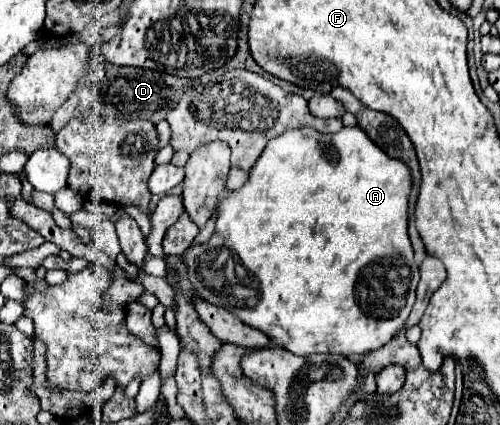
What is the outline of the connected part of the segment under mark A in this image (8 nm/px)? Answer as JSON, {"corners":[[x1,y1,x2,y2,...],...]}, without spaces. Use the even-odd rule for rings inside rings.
{"corners":[[344,127,338,133,324,135,314,129,292,129,282,133,280,137,270,139,258,161,248,173,246,183,232,191,226,199,218,203,218,217,216,217,216,231,214,235,200,245,186,249,180,257,188,267,188,281,192,283,192,291,196,297,224,307,232,315,236,315,246,325,260,329,268,337,272,337,280,347,296,353,296,355,312,355,312,353,330,353,330,355,364,355,368,351,376,351,386,345,392,335,402,327,408,319,410,309,416,299,416,287,420,281,418,265,414,263,414,253,408,237,408,193,410,193,410,171,402,161,394,161,386,157,358,127],[276,329,282,329,288,339,278,339]]}

